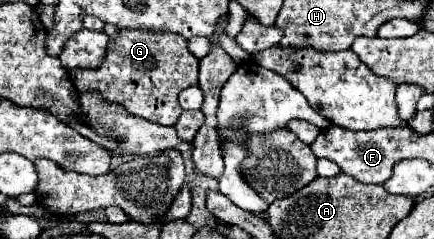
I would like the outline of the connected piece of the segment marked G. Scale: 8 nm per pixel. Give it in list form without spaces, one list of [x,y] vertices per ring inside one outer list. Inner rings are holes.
[[[119,31],[115,39],[109,41],[105,61],[99,69],[75,69],[71,71],[73,83],[79,91],[99,91],[107,101],[123,105],[131,115],[143,117],[159,125],[175,125],[181,115],[181,105],[177,101],[179,91],[197,85],[199,77],[199,59],[189,53],[187,39],[179,35],[157,35],[155,31]]]

